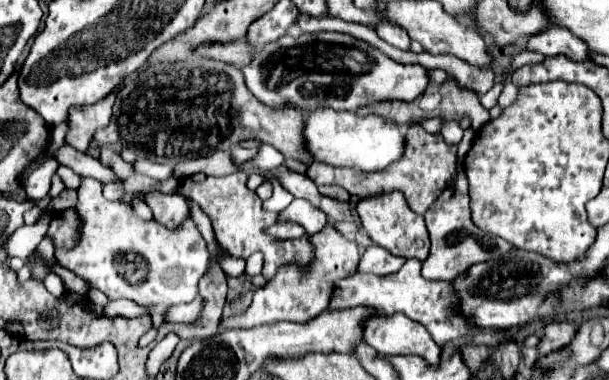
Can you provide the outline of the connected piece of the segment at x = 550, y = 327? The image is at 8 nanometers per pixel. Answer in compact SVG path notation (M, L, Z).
M559 321L559 323L547 323L545 325L545 333L537 345L537 351L539 355L545 355L549 351L555 351L559 347L565 347L573 335L577 331L577 325L575 323L569 323L569 321Z

